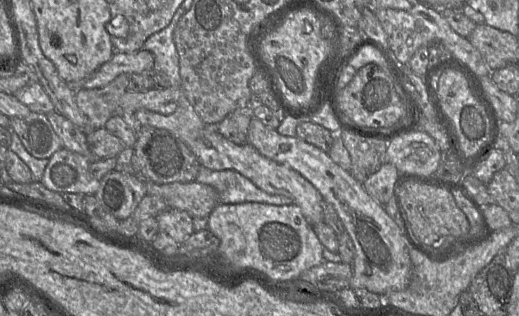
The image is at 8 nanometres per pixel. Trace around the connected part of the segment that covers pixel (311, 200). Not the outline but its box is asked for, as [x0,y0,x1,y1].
[188,125,324,225]

